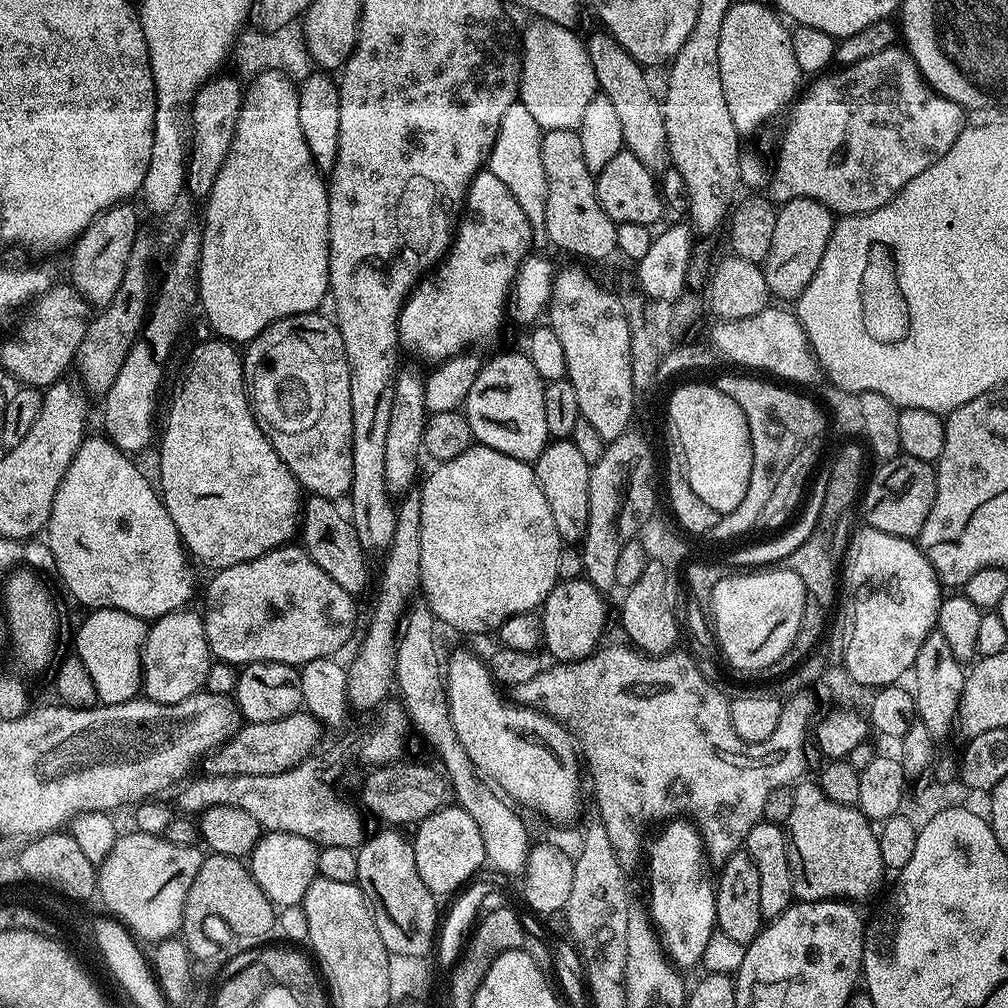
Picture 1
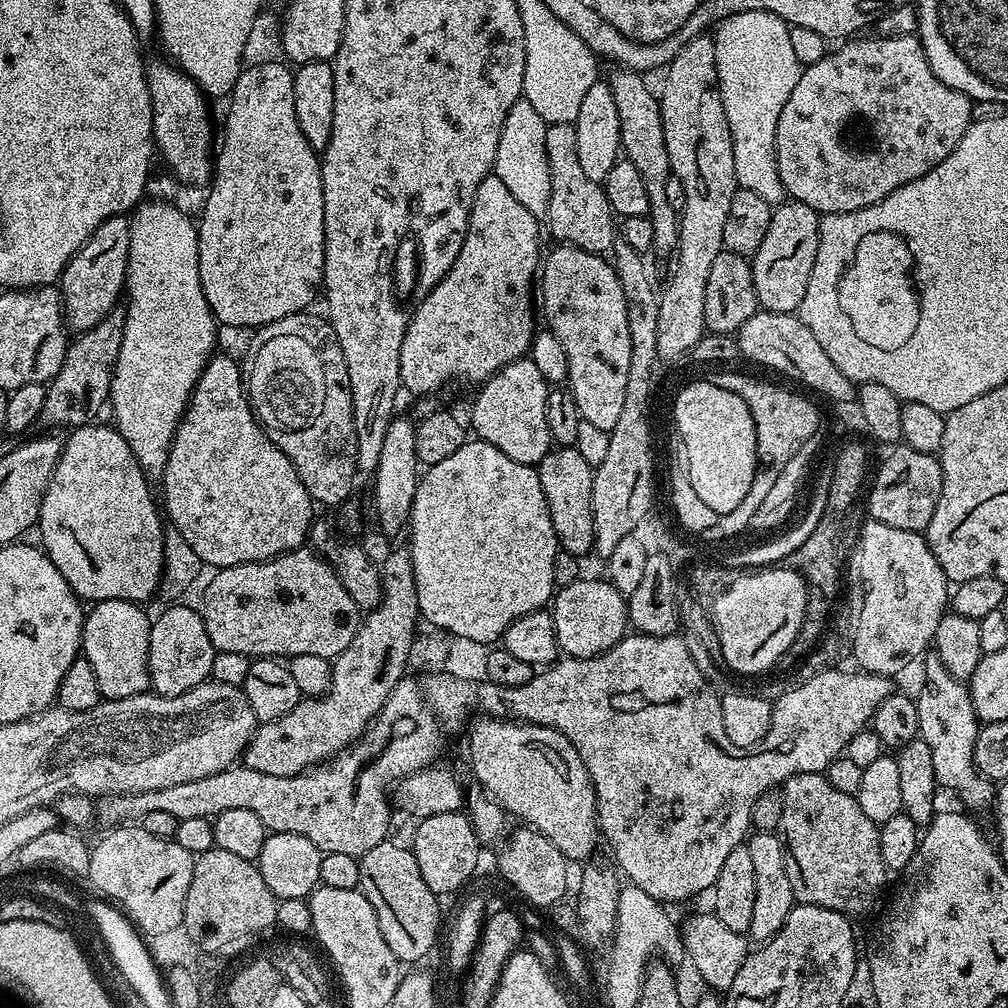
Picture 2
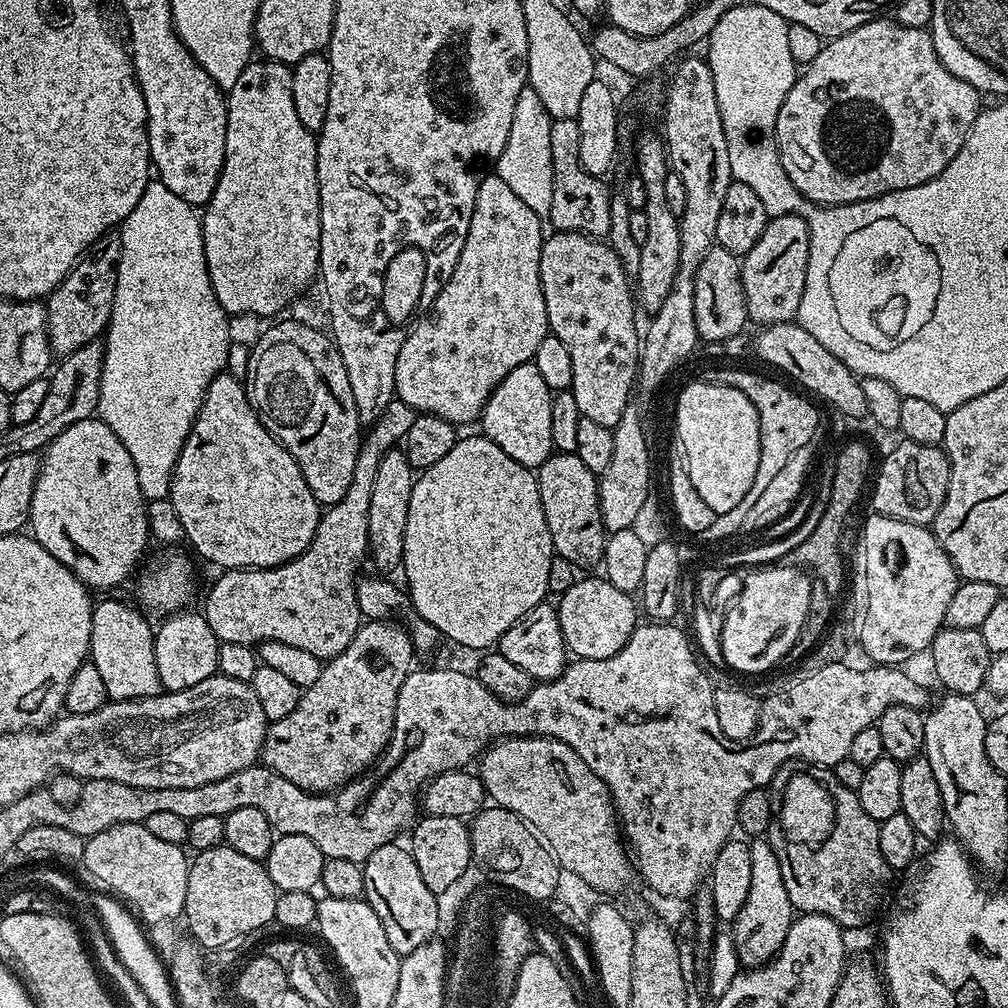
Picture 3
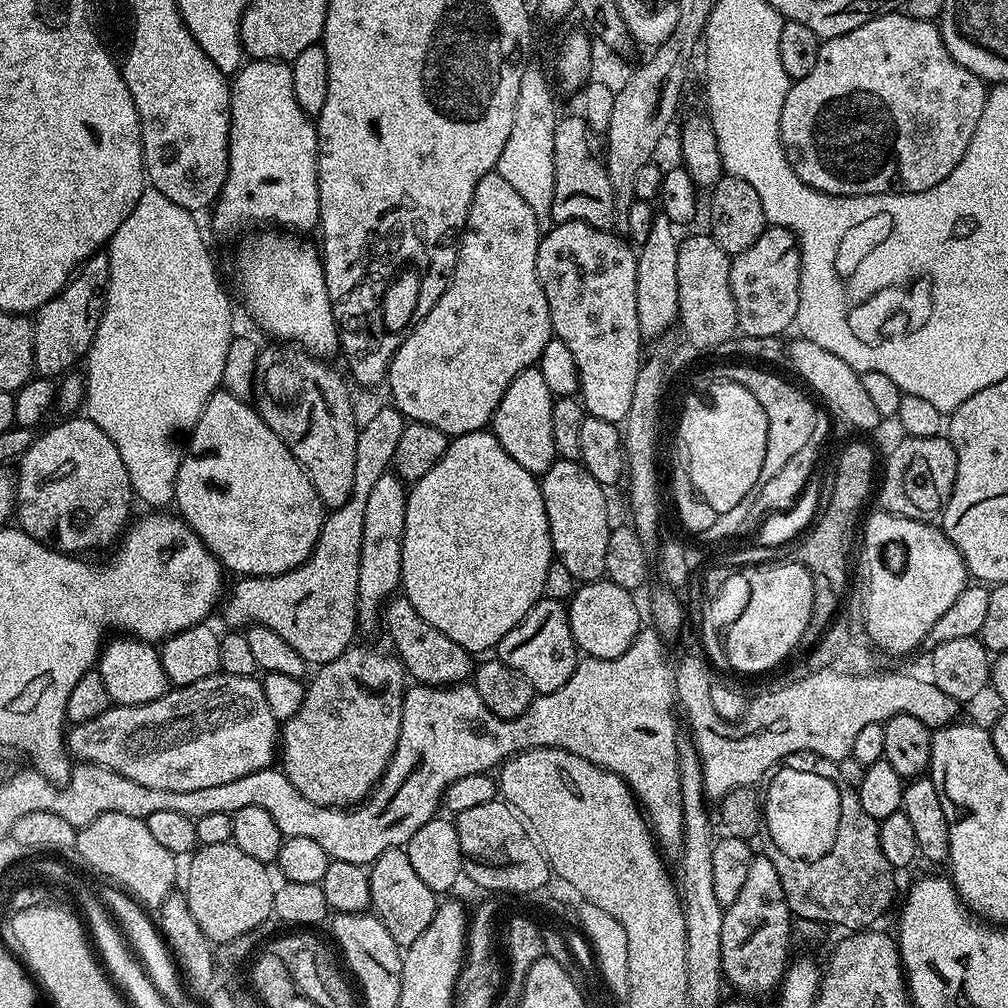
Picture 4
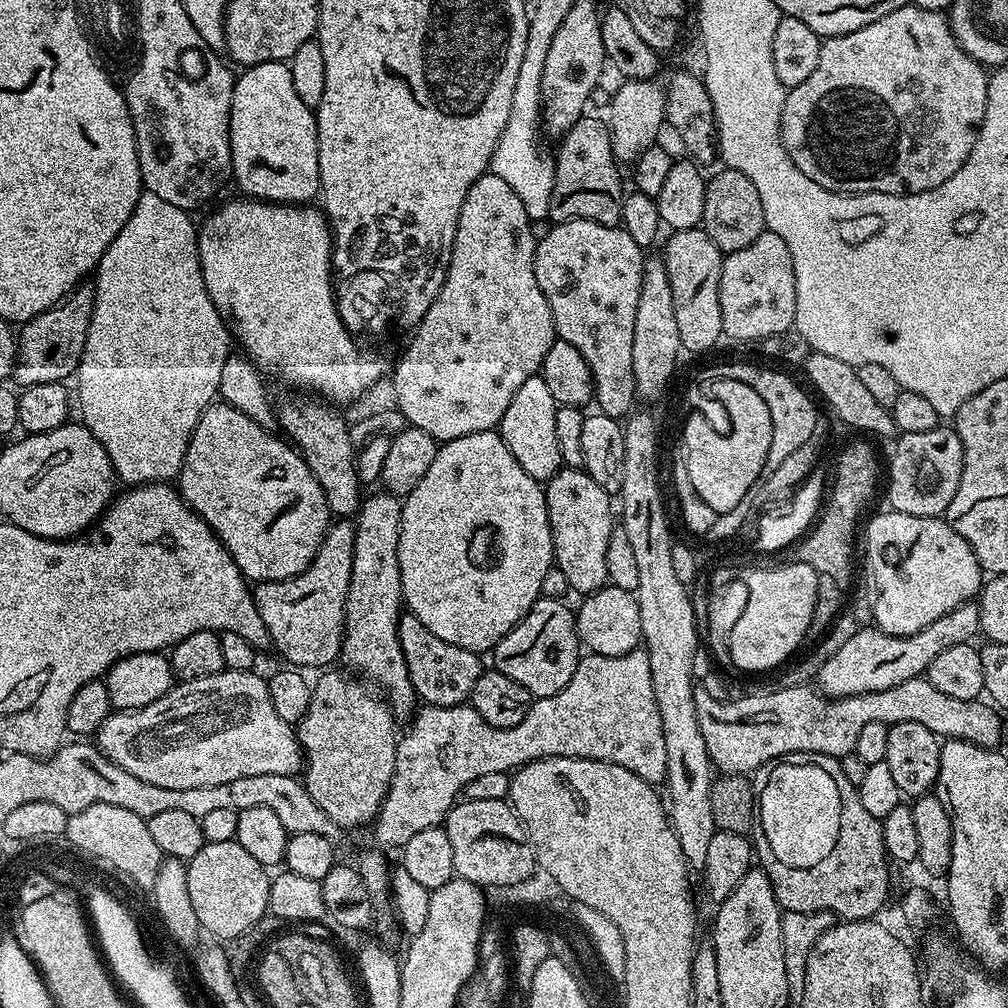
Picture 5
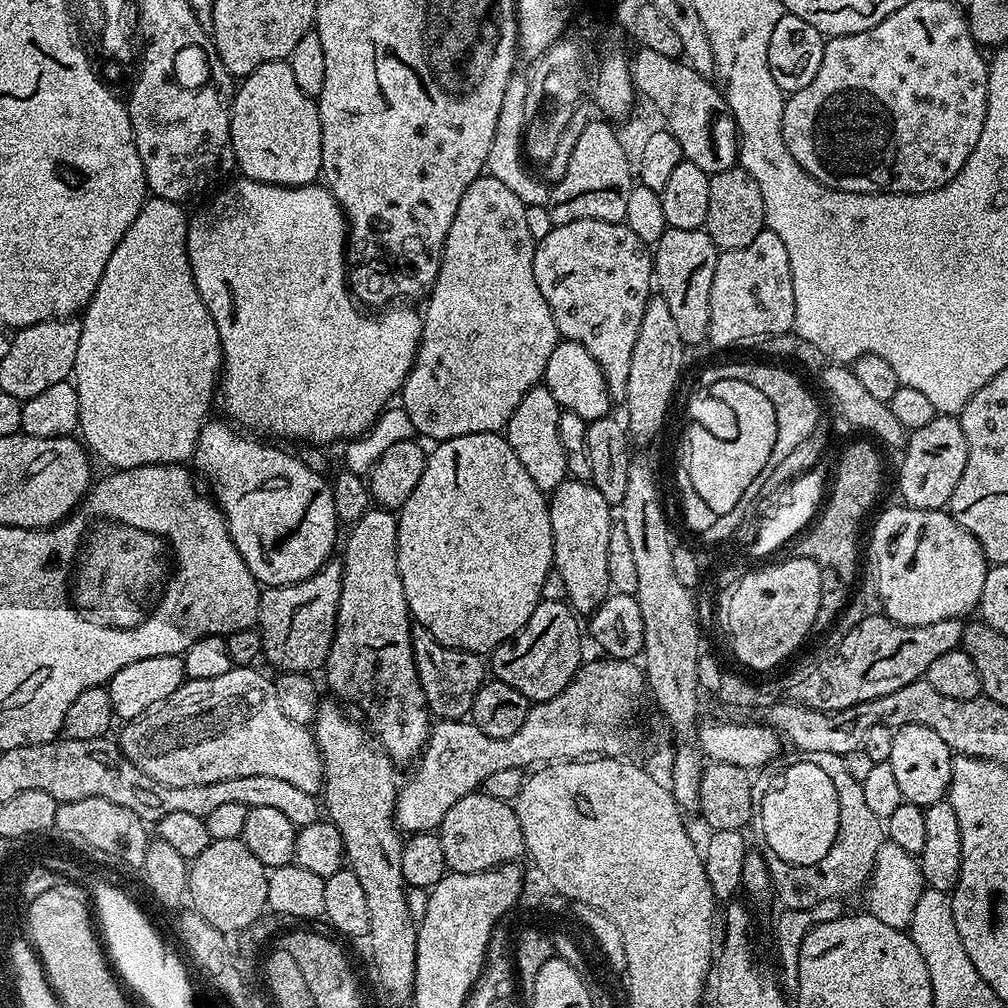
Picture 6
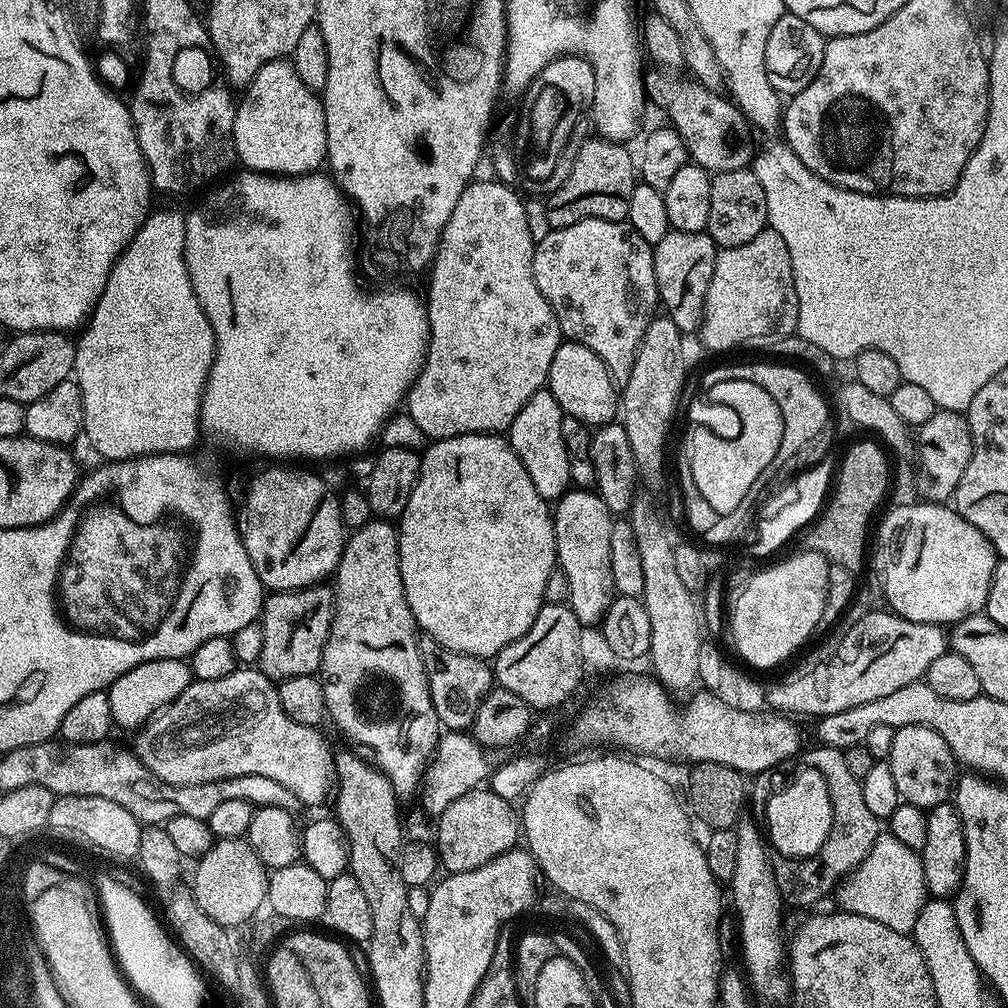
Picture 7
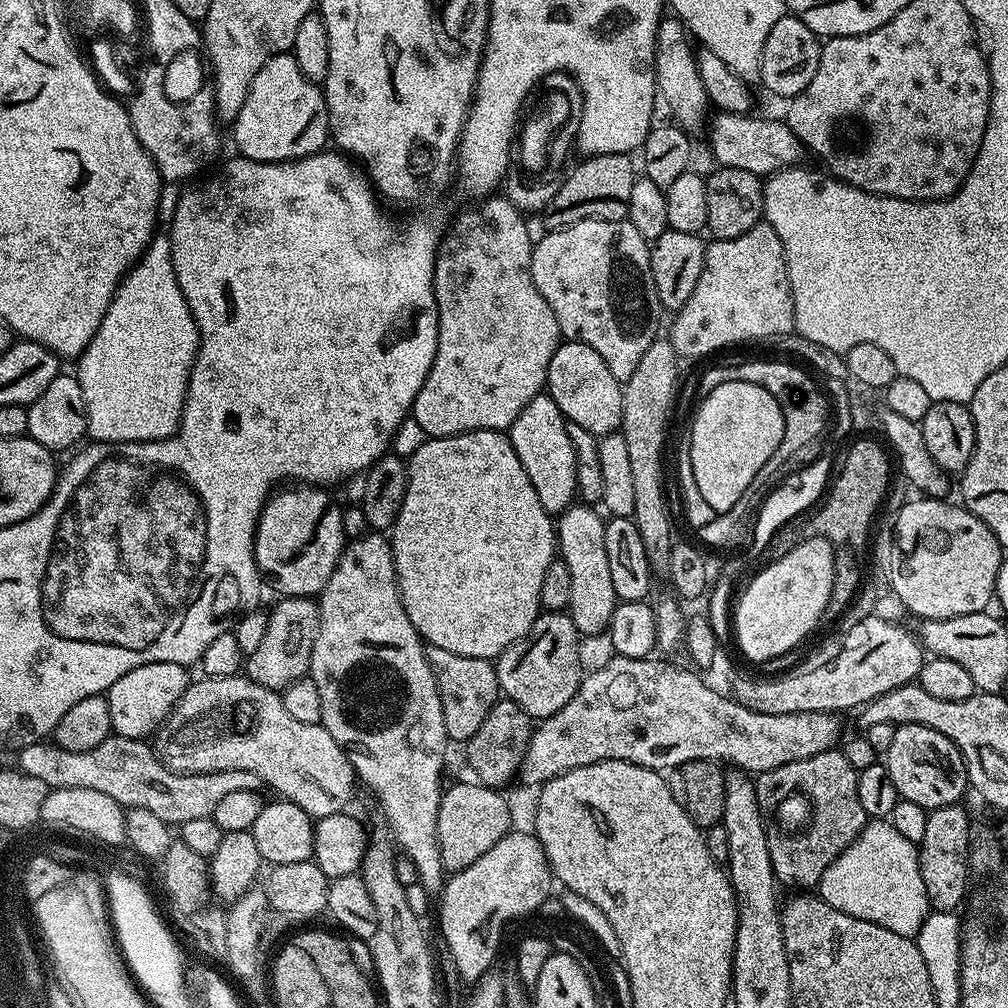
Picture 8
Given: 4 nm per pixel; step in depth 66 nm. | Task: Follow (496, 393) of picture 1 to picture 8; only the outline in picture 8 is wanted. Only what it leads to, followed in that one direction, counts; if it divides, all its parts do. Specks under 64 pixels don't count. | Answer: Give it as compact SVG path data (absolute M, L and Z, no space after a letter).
M541 394L521 410L510 429L510 439L518 454L518 462L522 462L526 474L530 474L538 502L542 502L549 514L565 512L577 499L576 451L570 442L570 434L566 434L567 425L568 421L552 397Z

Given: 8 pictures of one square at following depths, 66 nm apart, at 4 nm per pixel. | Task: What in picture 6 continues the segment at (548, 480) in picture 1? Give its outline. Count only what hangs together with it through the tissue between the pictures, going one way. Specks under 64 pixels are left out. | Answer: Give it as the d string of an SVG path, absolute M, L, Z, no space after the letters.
M569 478L558 485L550 494L548 513L550 514L550 530L552 531L554 571L562 574L562 578L566 582L567 603L580 614L595 612L597 606L610 594L612 587L610 562L606 558L606 553L610 550L610 530L614 523L612 512L613 509L606 502L606 498L602 498L602 494L598 494L598 490L591 482Z

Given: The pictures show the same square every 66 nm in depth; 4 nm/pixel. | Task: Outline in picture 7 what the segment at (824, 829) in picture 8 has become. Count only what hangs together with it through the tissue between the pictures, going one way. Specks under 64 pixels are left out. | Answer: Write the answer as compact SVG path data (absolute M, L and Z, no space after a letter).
M816 746L814 750L801 751L799 756L808 760L812 768L824 768L824 776L828 776L828 792L832 792L832 836L829 837L828 844L824 844L824 852L820 852L816 860L804 860L804 864L796 864L796 860L772 861L778 890L789 905L818 903L828 891L832 892L837 887L841 878L857 868L882 833L882 821L870 814L870 809L862 798L860 781L854 778L854 774L850 774L841 749Z

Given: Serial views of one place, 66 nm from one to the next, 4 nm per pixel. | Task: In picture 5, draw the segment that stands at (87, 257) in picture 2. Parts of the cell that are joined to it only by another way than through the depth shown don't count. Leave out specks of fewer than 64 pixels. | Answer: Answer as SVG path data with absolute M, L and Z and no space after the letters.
M81 286L71 296L61 300L57 307L38 314L19 329L18 355L11 379L17 380L15 383L21 389L42 382L64 382L75 373L86 346L95 300L95 291L91 287Z

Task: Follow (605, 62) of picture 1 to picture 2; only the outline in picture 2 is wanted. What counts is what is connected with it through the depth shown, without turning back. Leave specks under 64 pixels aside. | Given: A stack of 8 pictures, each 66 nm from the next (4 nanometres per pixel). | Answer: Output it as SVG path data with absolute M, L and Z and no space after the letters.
M619 66L613 68L613 72L606 76L606 83L610 86L610 94L614 94L614 106L618 106L622 156L630 161L634 170L638 170L638 175L646 186L647 215L654 226L653 249L657 253L671 253L679 242L680 217L666 198L666 182L673 175L670 158L667 157L660 102L657 93L648 89L648 84L640 77L643 75L639 71Z

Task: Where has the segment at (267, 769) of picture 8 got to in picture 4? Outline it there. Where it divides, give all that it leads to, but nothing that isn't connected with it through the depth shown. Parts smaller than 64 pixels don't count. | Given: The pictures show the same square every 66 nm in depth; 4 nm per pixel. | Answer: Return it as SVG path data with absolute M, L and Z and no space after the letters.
M220 672L210 678L202 678L202 682L173 687L166 695L154 702L135 704L134 706L126 706L125 704L110 706L105 712L98 714L98 718L90 718L90 722L75 725L67 733L66 747L77 761L106 766L110 770L130 778L130 782L139 782L141 786L150 786L154 790L174 790L175 792L202 790L206 786L222 786L222 782L234 782L234 778L242 778L246 774L254 774L263 768L273 767L278 756L278 722L274 718L274 714L270 714L270 705L266 703L266 694L256 676L231 676Z

